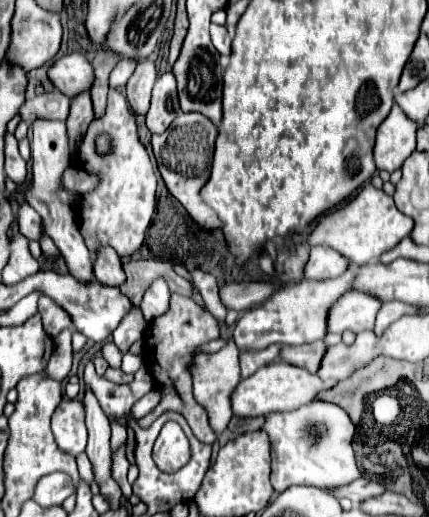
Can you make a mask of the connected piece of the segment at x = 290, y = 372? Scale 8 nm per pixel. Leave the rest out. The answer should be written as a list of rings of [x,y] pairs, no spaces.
[[[274,361],[270,365],[264,365],[254,375],[242,379],[236,385],[236,389],[232,391],[232,397],[230,397],[232,411],[238,417],[258,417],[258,415],[268,415],[274,411],[280,411],[280,413],[294,411],[294,409],[310,403],[318,395],[318,391],[334,387],[334,383],[336,381],[322,381],[314,373],[310,373],[306,369],[298,369],[296,365],[286,365],[284,361]]]

